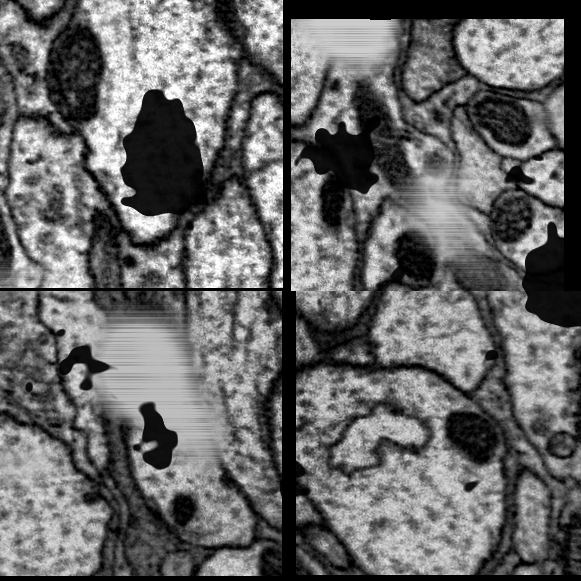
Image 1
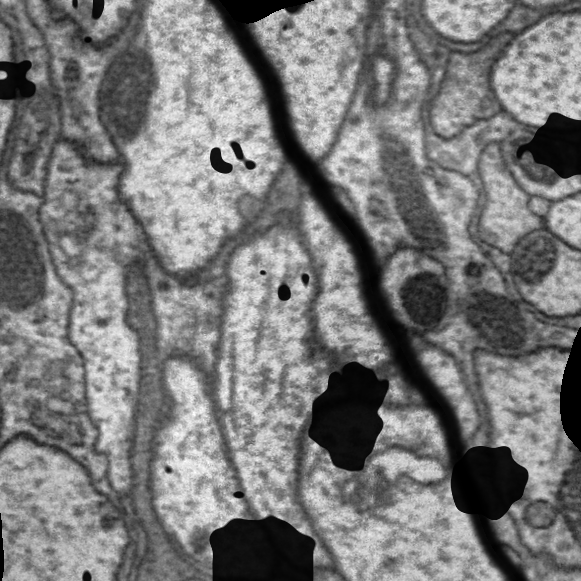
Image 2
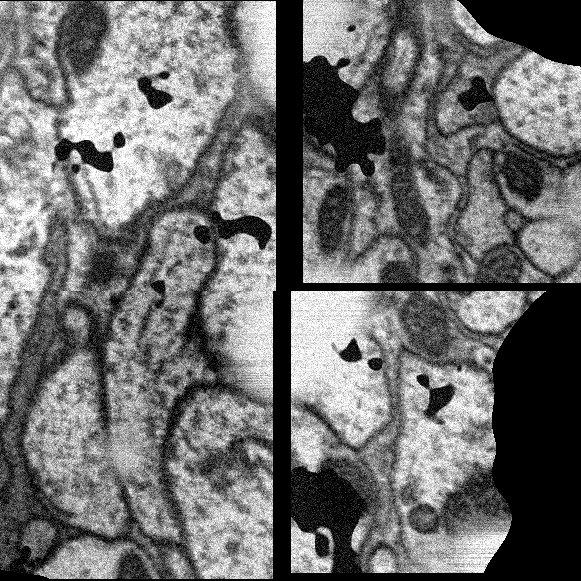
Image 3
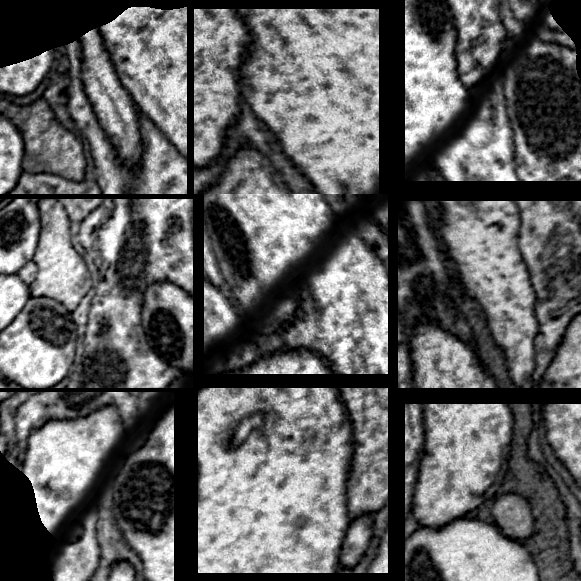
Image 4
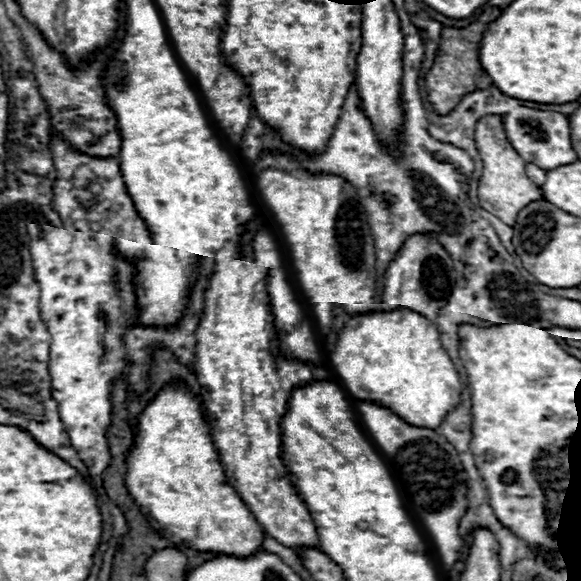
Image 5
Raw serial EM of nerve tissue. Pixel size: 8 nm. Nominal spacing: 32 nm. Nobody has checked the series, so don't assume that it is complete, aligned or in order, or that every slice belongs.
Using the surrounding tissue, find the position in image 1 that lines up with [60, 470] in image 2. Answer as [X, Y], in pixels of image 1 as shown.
[40, 448]

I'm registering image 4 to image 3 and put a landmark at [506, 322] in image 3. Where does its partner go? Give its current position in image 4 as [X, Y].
[18, 379]

